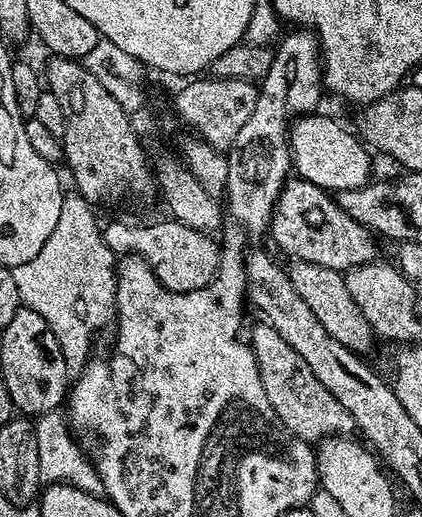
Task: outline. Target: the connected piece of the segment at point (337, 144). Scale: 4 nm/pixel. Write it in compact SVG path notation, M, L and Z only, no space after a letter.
M302 115L289 126L292 169L301 180L327 191L358 189L371 180L371 150L353 132L342 129L338 121L319 115Z

